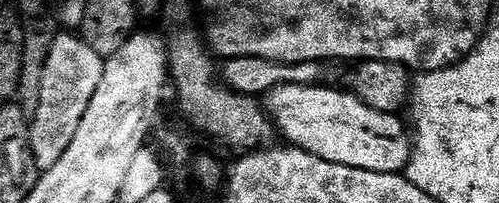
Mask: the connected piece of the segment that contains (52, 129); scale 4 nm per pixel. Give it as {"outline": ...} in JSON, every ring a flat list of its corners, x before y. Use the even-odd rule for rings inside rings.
{"outline":[[60,33,56,36,42,77,38,117,30,120,32,152,36,170,40,173,54,169,54,165,62,161,62,155,70,149,70,141,74,141,74,133,78,133,78,125,82,125,82,117,86,117,86,109,90,109,90,97,94,97,98,84,102,82,105,60,94,53,83,38,76,36,75,39,72,35,75,34]]}

